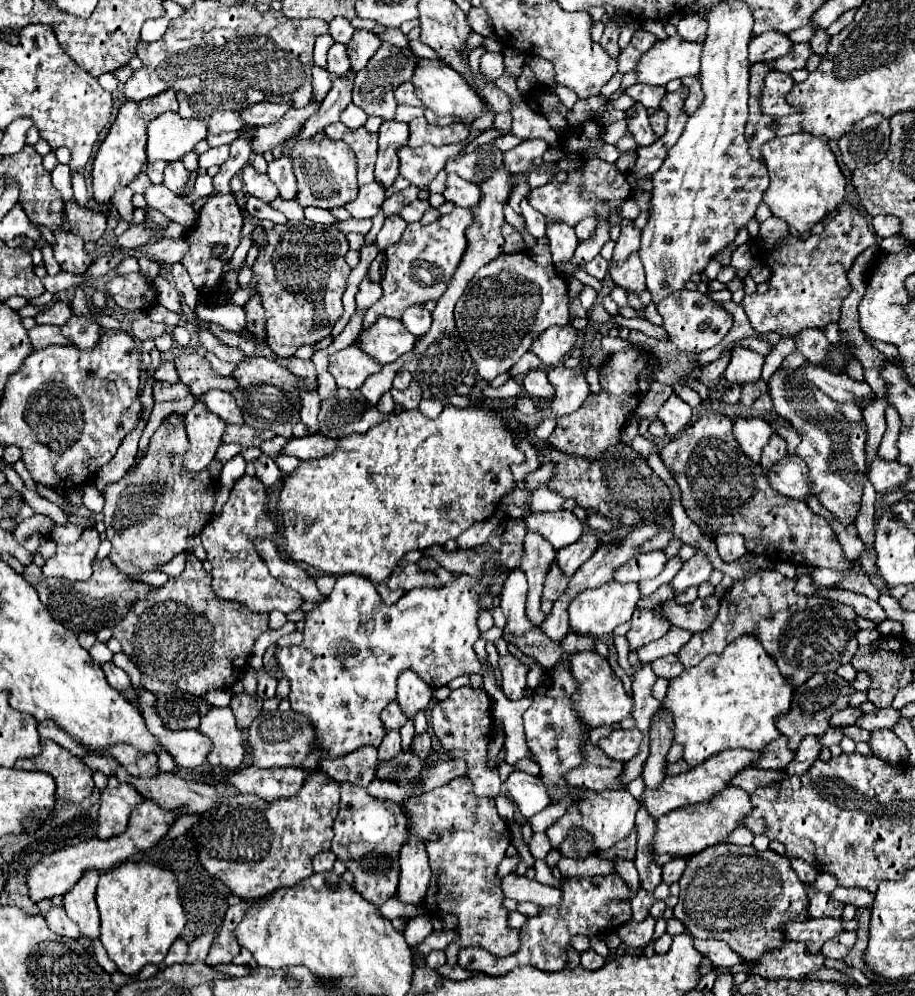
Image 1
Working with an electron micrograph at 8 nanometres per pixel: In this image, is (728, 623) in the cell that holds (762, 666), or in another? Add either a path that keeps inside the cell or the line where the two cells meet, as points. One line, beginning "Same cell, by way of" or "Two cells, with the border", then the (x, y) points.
Two cells, with the border (724, 650), (728, 644), (731, 644), (739, 637), (754, 635), (762, 643), (764, 650), (772, 656), (773, 661), (776, 661), (781, 674)

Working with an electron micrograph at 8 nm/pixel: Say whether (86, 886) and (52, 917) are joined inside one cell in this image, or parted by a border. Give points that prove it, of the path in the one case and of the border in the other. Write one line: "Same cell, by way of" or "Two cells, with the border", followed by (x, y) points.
Two cells, with the border (63, 905), (65, 911), (68, 913), (68, 916), (72, 920), (74, 920), (76, 924), (78, 924), (80, 937)

